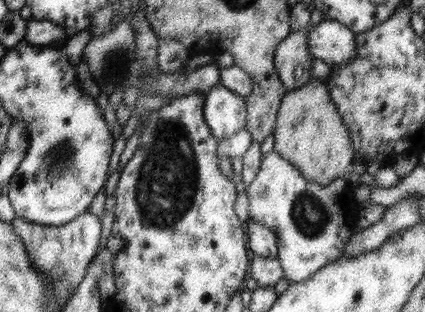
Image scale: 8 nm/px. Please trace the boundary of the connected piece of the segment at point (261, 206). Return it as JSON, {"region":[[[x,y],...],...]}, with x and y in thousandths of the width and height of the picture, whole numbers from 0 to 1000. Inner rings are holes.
{"region":[[[638,484],[621,497],[605,564],[579,603],[574,619],[586,631],[586,702],[616,715],[649,747],[652,827],[666,853],[668,891],[680,907],[722,904],[755,856],[791,837],[791,827],[807,817],[807,792],[816,785],[816,772],[838,747],[831,731],[838,696],[831,696],[831,715],[824,715],[819,683],[831,683],[833,670],[845,673],[842,644],[800,651],[800,638],[819,638],[828,625],[828,606],[809,571],[807,564],[767,596],[753,596],[739,580],[715,574],[692,526],[666,510],[654,487]]]}

